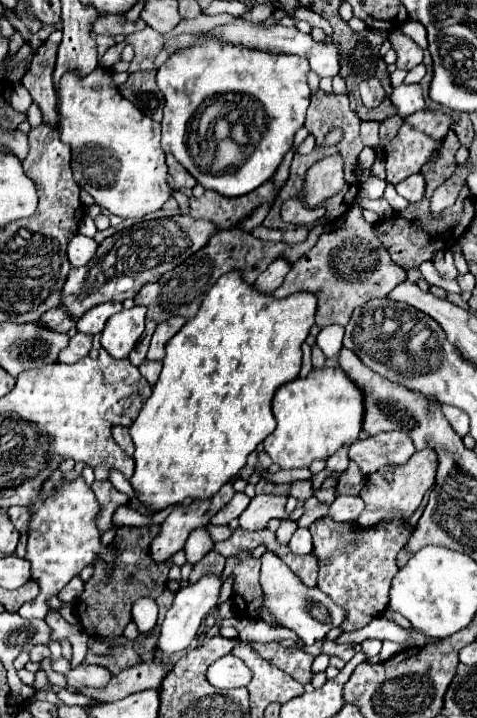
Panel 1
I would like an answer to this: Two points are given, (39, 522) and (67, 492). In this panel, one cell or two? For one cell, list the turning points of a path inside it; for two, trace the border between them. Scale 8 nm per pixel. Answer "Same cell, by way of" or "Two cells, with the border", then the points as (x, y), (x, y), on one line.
Same cell, by way of (51, 506)

